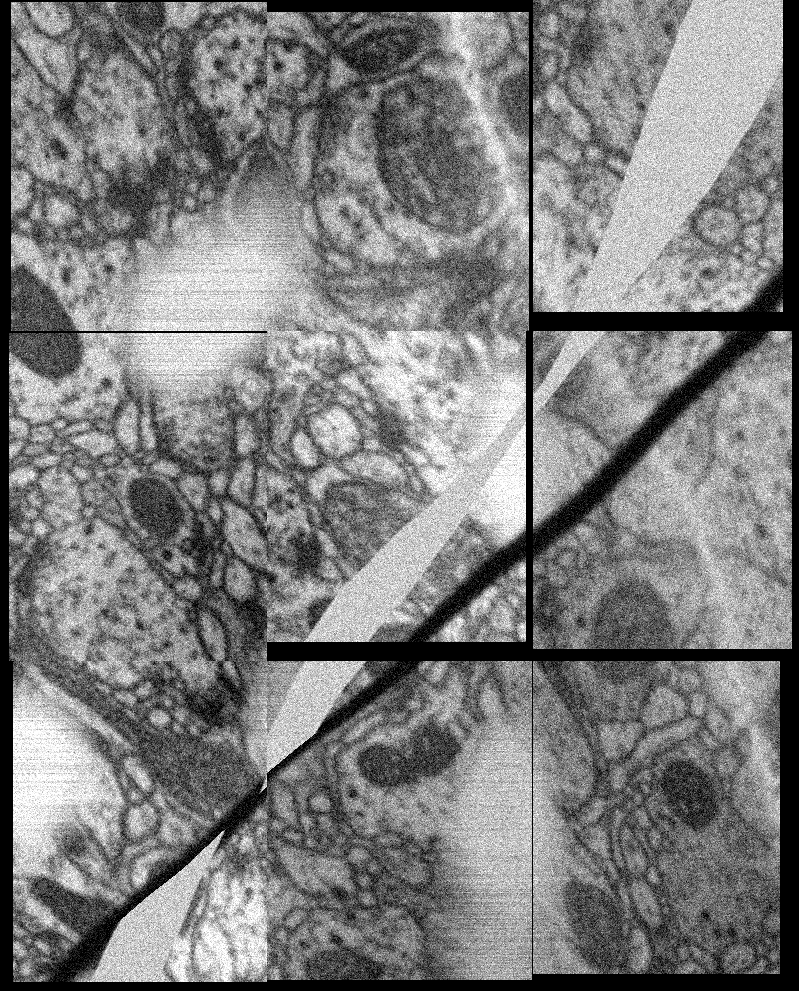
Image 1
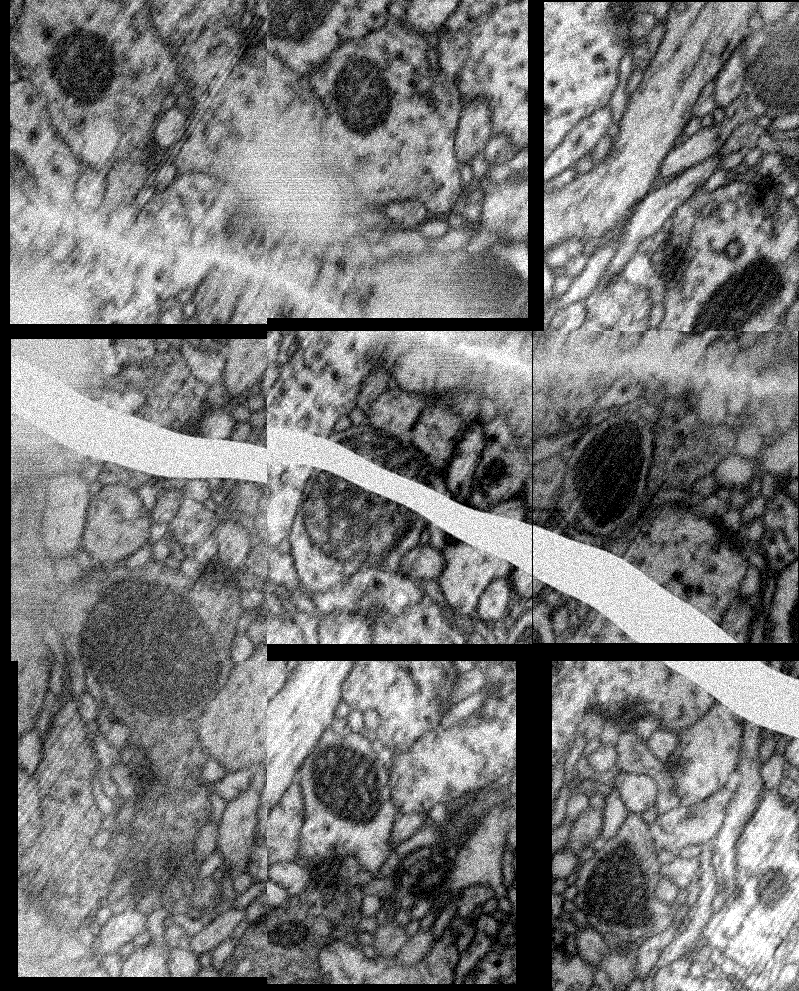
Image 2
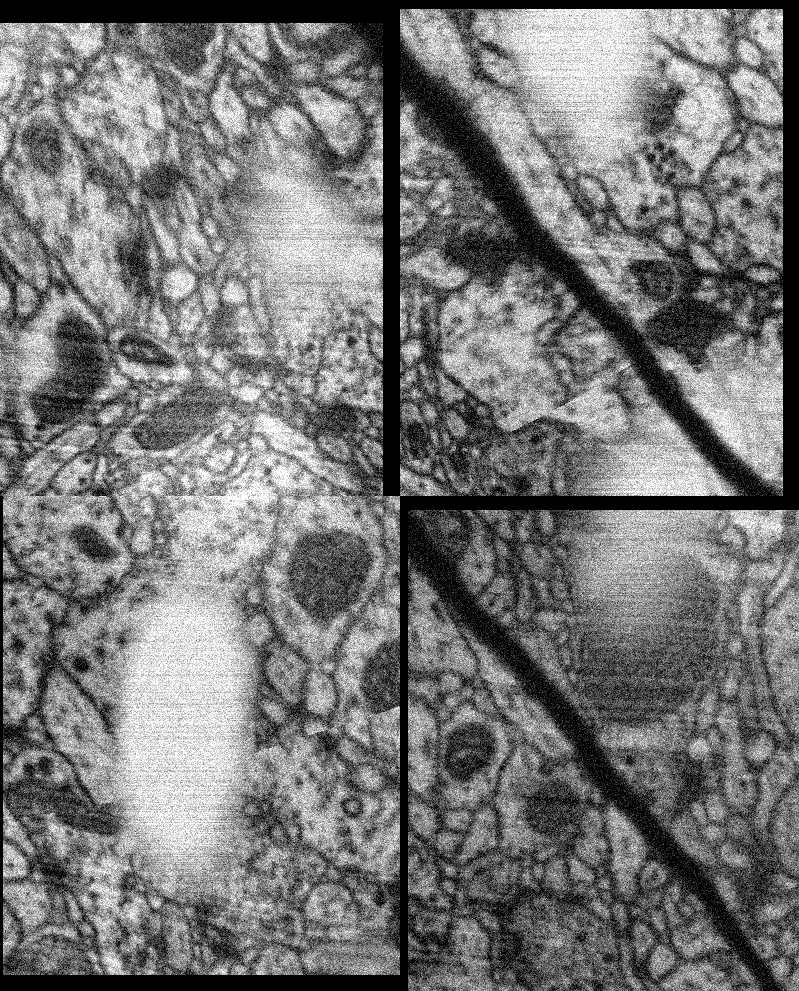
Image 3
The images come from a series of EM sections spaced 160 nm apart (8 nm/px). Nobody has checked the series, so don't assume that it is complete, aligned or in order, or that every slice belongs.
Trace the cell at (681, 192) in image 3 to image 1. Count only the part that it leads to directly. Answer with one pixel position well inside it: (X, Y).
(281, 121)

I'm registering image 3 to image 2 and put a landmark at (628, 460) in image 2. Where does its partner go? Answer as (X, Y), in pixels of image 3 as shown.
(570, 482)

